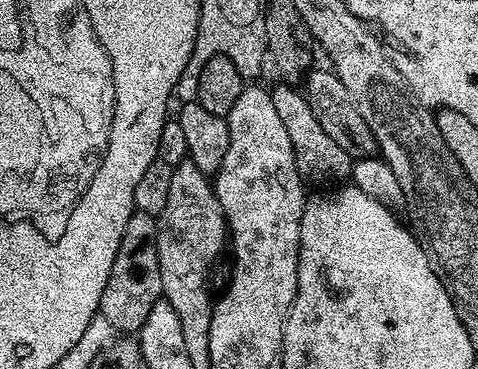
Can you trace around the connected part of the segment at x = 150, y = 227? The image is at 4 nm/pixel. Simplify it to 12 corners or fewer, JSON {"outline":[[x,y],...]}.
{"outline":[[157,219],[126,220],[99,313],[135,335],[161,301]]}

